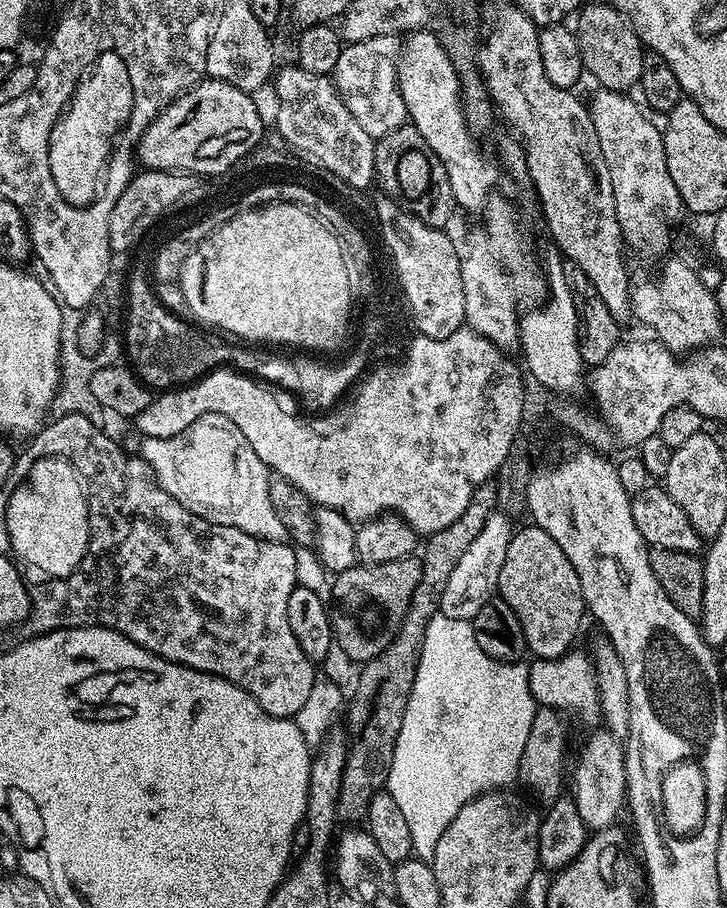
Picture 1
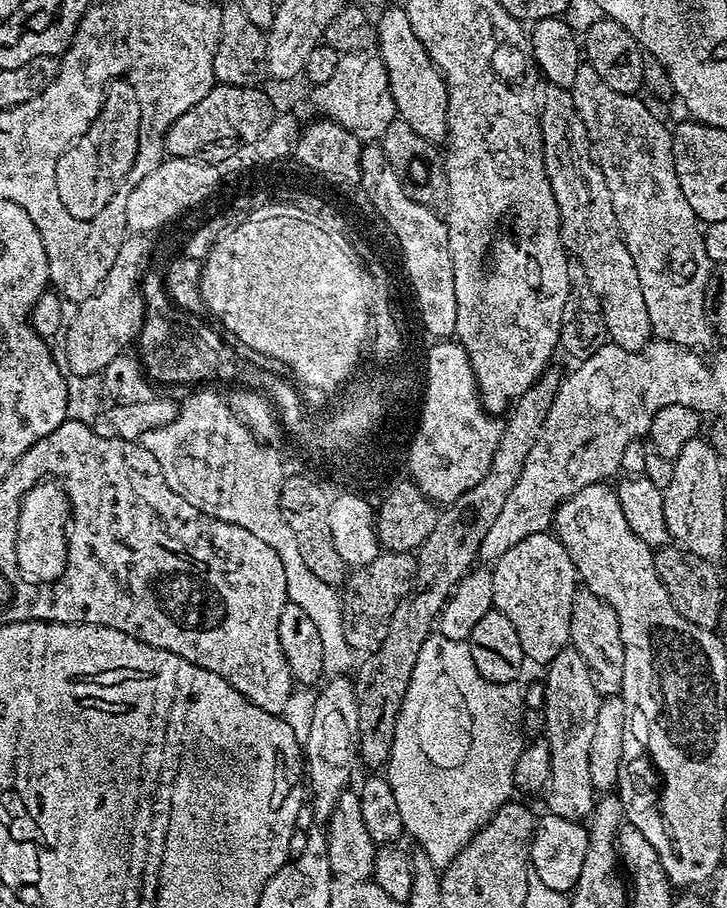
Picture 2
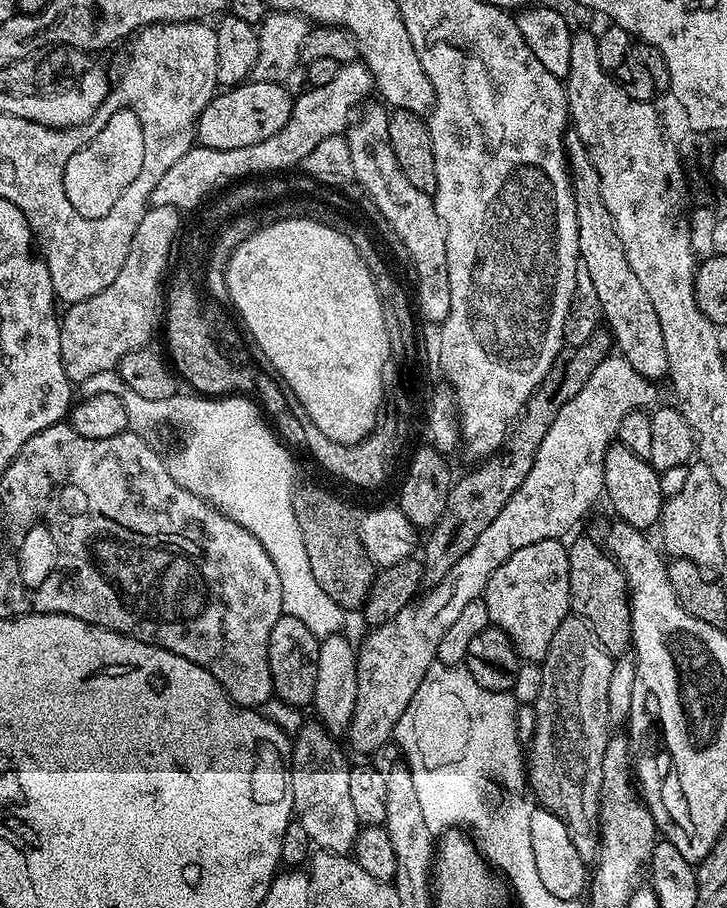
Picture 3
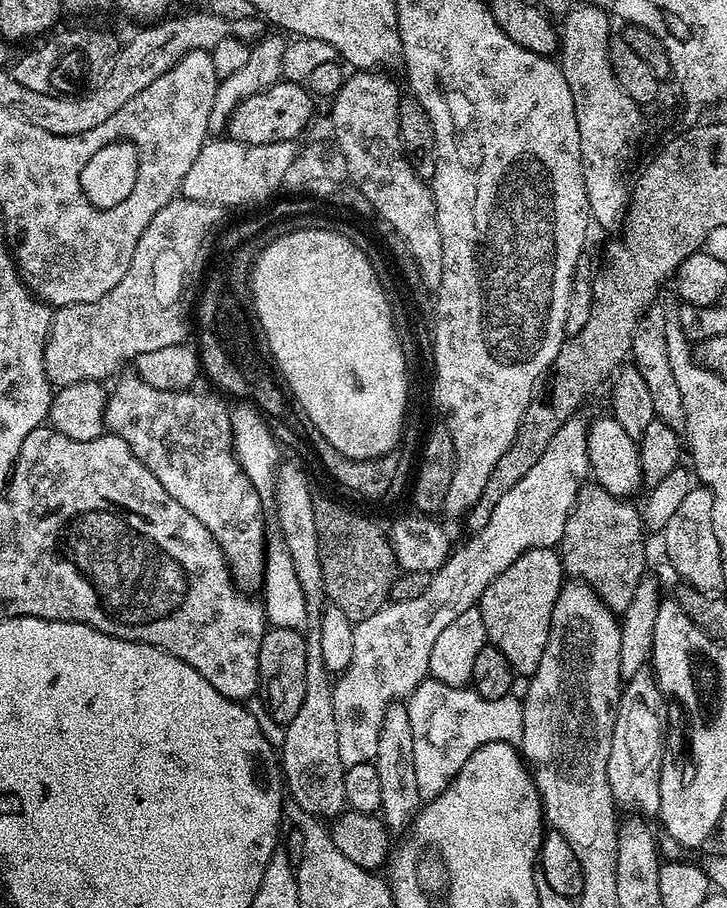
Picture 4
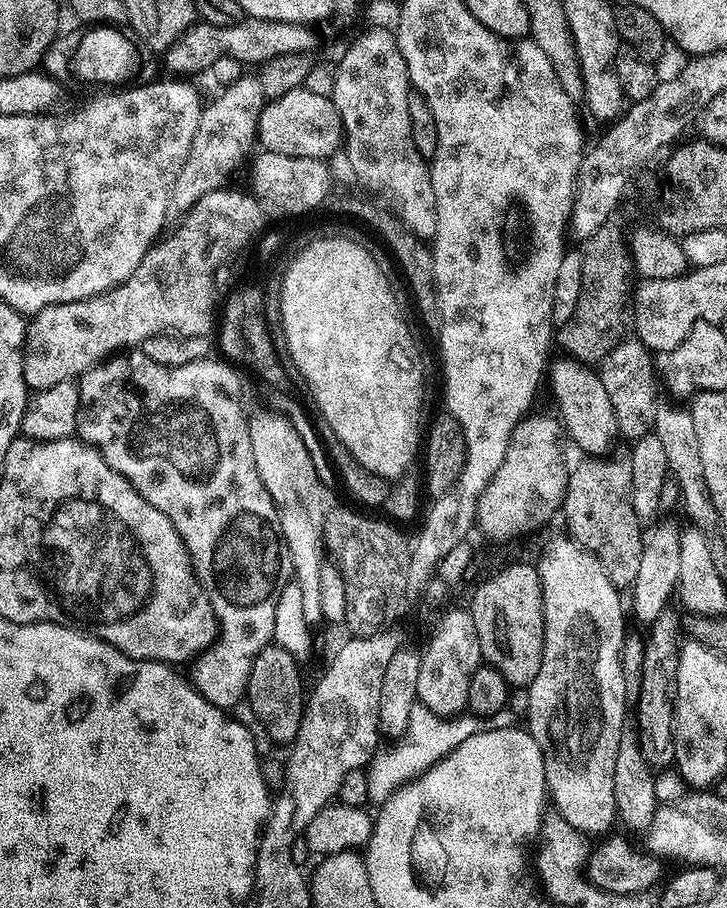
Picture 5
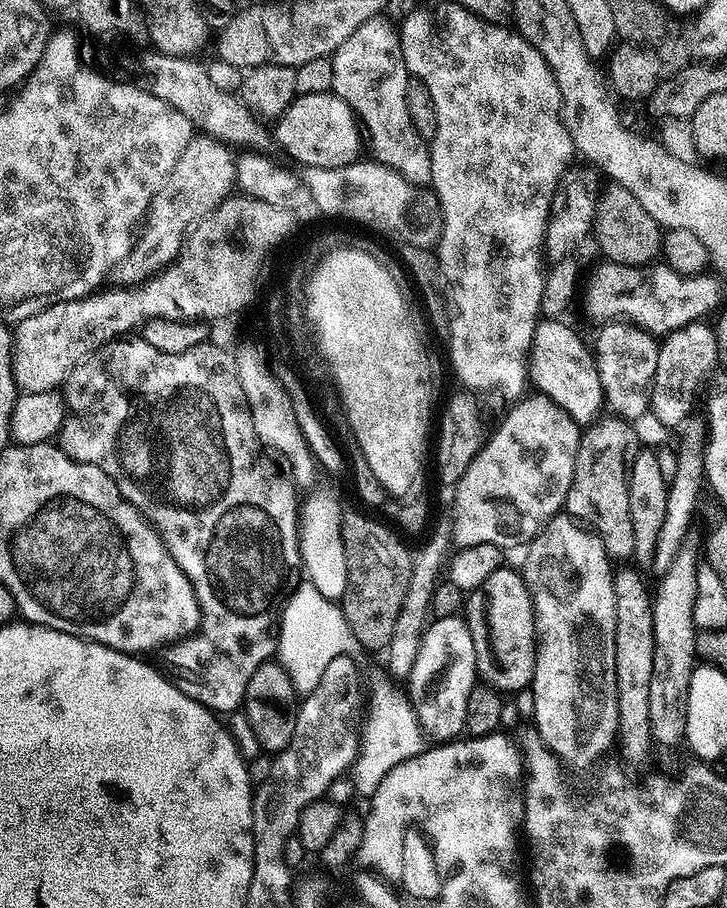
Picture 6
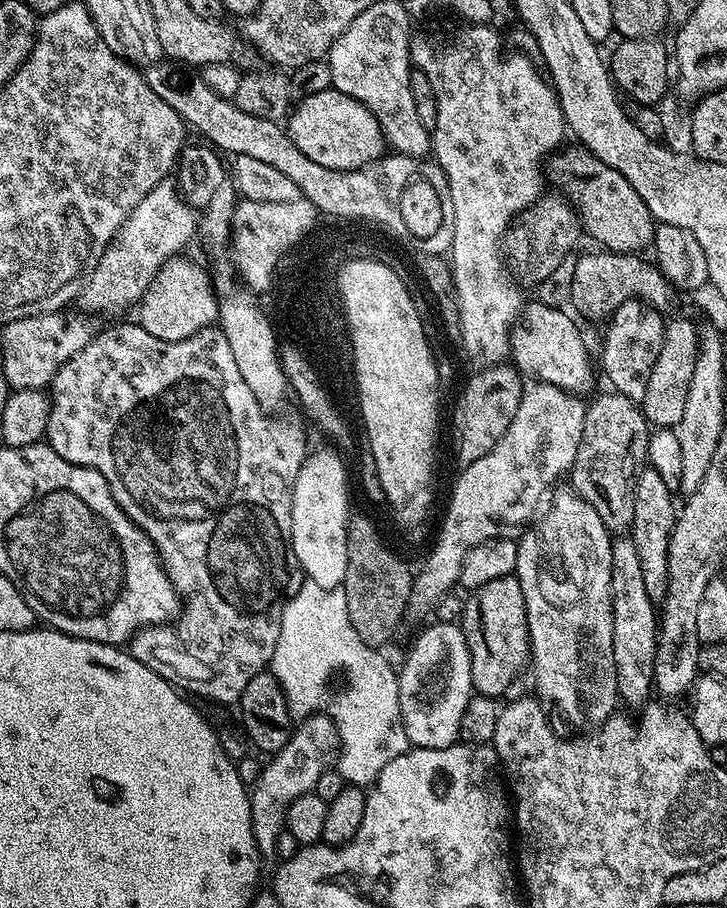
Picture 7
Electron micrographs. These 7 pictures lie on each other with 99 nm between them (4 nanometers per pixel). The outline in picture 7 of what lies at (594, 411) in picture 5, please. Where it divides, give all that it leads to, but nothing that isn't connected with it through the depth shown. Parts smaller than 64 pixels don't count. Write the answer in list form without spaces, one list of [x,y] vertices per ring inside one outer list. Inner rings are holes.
[[[539,302],[525,307],[522,319],[513,327],[510,356],[525,377],[542,384],[553,384],[573,394],[584,394],[592,384],[592,364],[580,337],[580,328],[562,308],[551,308]]]

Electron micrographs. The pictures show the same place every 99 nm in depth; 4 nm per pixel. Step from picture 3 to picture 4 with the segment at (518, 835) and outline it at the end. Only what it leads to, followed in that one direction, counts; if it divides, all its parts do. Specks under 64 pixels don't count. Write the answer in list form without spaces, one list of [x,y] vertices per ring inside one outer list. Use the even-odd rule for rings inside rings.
[[[426,678],[407,697],[408,721],[414,733],[414,774],[418,774],[418,790],[425,801],[433,800],[448,789],[458,770],[484,744],[506,742],[516,744],[522,730],[523,703],[509,694],[502,698],[482,698],[471,687],[451,688]]]

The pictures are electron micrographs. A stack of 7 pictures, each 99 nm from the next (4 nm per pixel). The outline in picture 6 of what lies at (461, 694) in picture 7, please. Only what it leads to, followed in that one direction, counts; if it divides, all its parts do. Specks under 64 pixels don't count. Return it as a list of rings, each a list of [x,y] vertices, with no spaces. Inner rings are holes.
[[[463,615],[433,619],[428,629],[424,631],[418,658],[414,658],[414,670],[410,672],[406,681],[408,700],[416,711],[416,720],[433,736],[433,741],[451,742],[464,732],[464,723],[468,713],[466,702],[470,702],[470,690],[477,682],[474,638],[470,638],[467,619]]]

